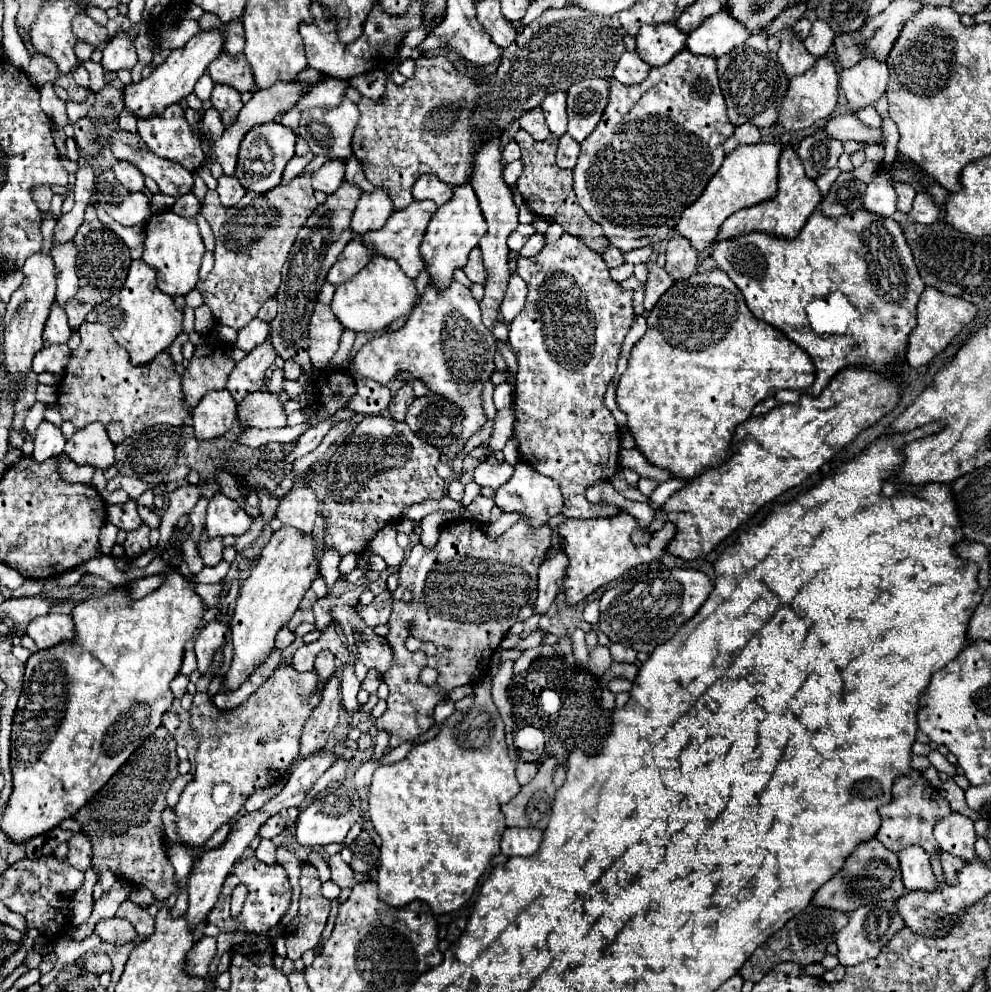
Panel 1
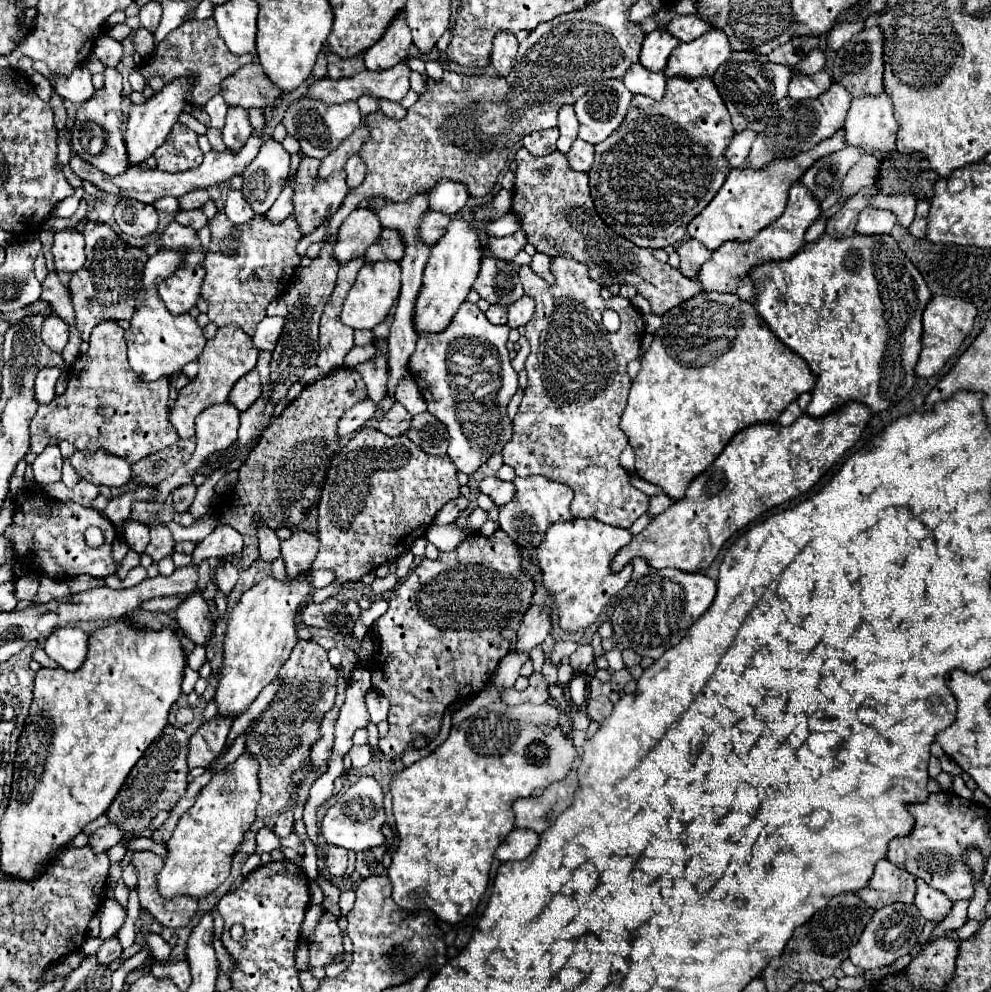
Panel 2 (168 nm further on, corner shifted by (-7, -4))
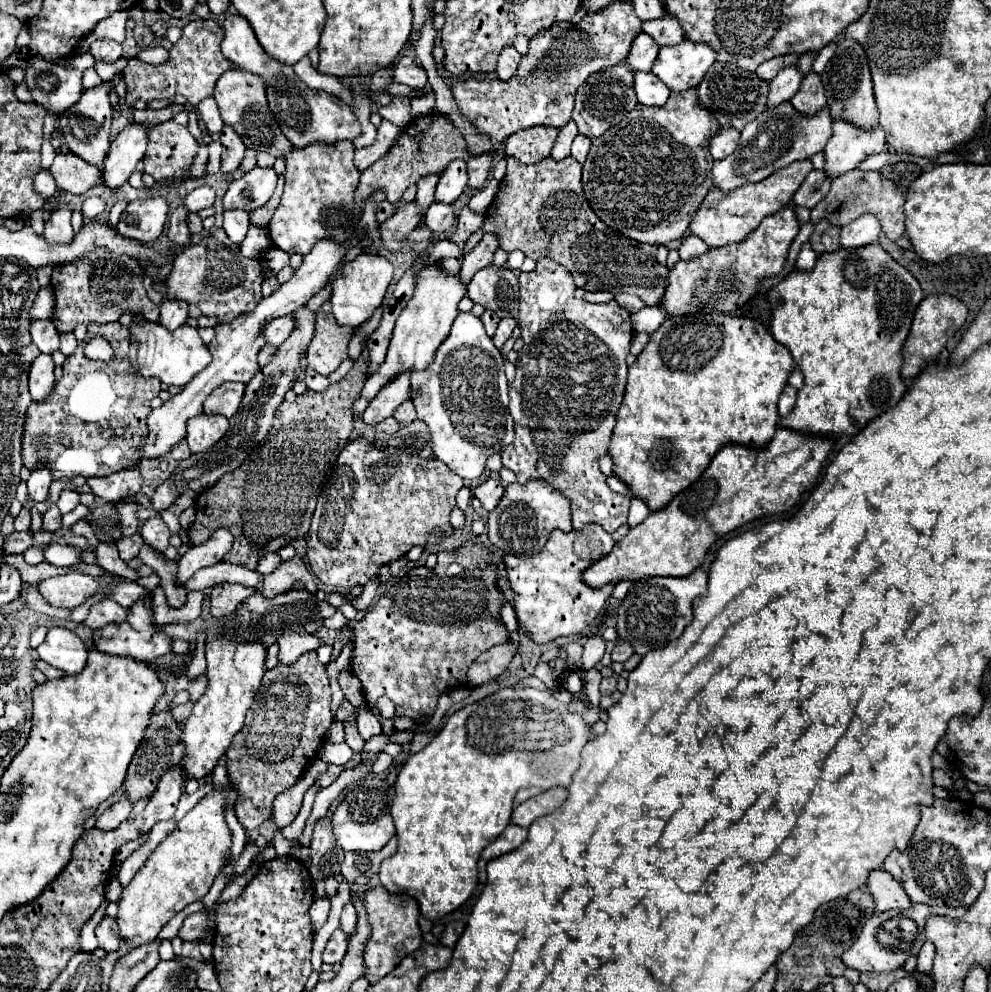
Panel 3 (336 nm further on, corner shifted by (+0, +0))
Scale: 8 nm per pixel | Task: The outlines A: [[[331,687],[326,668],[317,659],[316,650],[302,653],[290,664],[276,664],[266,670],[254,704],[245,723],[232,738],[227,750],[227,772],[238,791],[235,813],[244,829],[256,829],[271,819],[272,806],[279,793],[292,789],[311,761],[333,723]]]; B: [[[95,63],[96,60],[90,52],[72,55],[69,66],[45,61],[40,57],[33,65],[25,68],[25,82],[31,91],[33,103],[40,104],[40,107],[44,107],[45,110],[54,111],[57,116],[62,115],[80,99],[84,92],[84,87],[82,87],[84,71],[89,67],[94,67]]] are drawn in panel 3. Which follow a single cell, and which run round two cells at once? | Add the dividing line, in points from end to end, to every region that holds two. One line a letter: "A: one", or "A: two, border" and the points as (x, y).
A: one
B: one

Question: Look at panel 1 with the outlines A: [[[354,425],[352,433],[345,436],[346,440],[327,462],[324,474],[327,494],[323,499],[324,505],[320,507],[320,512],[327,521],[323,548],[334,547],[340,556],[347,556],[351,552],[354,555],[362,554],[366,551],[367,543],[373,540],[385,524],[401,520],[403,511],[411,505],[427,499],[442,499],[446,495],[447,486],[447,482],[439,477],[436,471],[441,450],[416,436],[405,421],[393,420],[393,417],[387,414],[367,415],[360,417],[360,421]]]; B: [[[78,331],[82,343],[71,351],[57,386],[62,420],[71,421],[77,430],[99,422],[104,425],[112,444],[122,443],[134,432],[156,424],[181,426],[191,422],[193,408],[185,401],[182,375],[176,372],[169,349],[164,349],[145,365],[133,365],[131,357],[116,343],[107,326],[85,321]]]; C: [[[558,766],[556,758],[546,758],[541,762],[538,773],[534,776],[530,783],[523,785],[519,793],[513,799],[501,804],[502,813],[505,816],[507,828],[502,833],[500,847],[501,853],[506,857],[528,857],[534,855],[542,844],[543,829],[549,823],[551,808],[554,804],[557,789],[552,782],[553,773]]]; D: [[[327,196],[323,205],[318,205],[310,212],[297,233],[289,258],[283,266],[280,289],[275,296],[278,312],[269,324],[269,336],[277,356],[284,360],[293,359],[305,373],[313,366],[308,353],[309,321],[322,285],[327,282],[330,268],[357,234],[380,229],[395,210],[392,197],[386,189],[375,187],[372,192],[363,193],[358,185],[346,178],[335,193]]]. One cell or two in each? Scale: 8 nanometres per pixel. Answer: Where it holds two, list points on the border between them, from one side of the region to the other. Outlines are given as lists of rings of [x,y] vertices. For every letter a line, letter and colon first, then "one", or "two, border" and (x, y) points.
A: one
B: one
C: two, border (507, 828), (534, 826), (542, 830)
D: two, border (363, 193), (356, 201), (349, 222), (351, 231), (355, 235)

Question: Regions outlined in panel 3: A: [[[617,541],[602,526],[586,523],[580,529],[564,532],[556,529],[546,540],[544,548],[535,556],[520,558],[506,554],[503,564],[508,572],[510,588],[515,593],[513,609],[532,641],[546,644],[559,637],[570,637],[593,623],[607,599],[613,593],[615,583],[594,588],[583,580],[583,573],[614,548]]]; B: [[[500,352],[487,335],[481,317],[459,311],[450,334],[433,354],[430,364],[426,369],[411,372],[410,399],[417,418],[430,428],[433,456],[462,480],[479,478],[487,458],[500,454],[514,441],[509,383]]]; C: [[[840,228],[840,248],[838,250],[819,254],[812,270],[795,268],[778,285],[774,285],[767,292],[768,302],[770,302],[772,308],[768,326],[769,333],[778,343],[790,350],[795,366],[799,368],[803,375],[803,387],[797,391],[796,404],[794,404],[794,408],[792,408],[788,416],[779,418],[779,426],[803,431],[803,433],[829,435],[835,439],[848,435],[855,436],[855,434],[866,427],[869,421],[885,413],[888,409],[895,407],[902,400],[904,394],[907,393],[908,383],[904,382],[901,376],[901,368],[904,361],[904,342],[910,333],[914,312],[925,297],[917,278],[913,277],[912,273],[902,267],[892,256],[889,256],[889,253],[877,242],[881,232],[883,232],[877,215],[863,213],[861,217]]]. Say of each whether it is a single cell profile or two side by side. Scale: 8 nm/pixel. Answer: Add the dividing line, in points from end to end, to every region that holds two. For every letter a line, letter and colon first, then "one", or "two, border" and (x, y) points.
A: one
B: one
C: two, border (876, 242), (864, 244), (861, 247), (840, 248)

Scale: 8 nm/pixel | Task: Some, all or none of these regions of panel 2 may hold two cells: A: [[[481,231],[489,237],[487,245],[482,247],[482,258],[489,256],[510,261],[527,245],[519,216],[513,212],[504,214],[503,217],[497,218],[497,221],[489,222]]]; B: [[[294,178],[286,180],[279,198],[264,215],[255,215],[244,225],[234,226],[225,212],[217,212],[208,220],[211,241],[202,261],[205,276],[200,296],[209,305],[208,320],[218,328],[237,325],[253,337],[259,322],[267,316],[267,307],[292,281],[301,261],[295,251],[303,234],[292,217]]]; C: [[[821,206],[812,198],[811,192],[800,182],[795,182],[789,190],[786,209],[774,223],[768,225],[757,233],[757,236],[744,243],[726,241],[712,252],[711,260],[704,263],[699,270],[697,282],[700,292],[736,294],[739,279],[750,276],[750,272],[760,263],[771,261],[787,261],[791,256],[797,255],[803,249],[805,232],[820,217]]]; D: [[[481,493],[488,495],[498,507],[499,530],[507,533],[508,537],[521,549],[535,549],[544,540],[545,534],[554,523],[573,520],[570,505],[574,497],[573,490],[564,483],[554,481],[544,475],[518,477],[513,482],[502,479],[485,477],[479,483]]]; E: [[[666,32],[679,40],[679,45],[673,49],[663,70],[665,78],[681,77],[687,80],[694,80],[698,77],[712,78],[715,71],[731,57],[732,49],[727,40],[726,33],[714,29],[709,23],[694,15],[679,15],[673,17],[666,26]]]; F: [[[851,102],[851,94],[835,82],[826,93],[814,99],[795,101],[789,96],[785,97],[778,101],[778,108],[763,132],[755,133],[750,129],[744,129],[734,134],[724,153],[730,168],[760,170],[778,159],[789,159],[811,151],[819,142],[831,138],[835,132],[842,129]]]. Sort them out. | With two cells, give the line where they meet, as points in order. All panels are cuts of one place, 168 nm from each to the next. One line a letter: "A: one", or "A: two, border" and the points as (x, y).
A: two, border (520, 229), (518, 228), (502, 236), (491, 236), (489, 238)
B: two, border (263, 216), (275, 223), (279, 223), (288, 216), (291, 216)
C: one
D: two, border (512, 482), (515, 490), (514, 495), (499, 508)
E: two, border (711, 28), (693, 40), (679, 42)
F: two, border (757, 133), (746, 157), (745, 167)

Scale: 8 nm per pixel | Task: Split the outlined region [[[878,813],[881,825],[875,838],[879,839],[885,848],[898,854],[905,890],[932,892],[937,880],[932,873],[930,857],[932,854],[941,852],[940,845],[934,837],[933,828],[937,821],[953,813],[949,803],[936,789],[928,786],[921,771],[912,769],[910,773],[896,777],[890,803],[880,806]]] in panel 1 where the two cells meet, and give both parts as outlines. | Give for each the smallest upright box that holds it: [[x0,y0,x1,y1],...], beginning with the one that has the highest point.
[[875,769,953,855],[897,845,937,892]]

